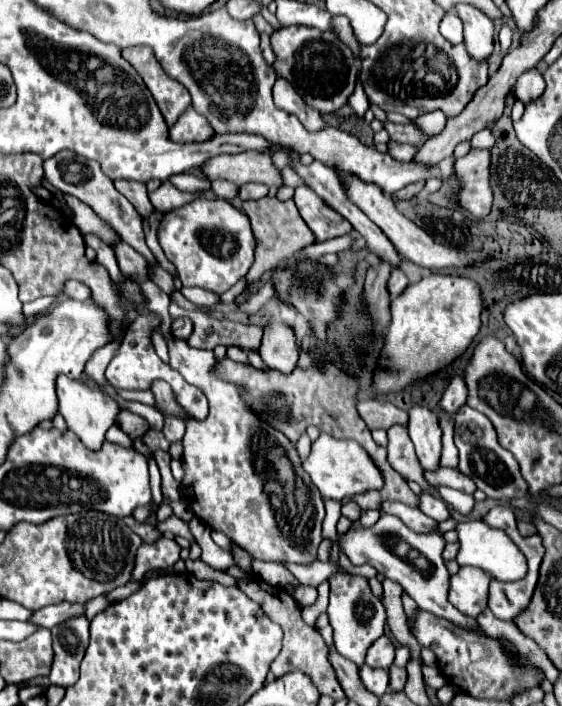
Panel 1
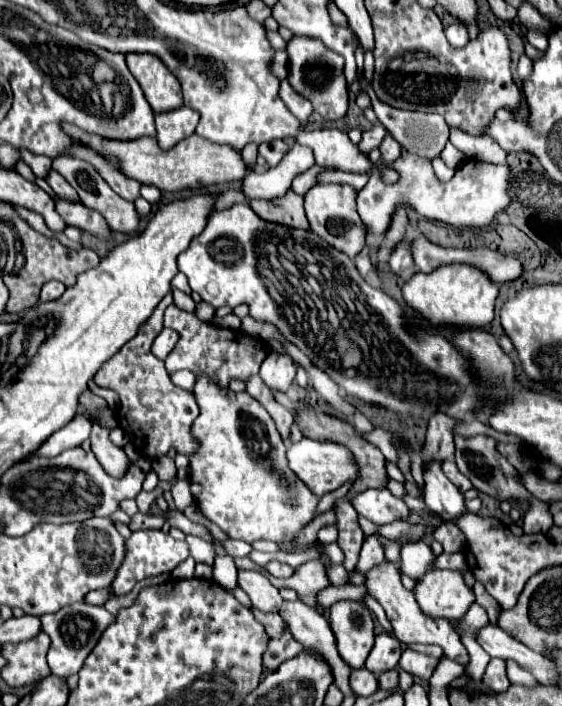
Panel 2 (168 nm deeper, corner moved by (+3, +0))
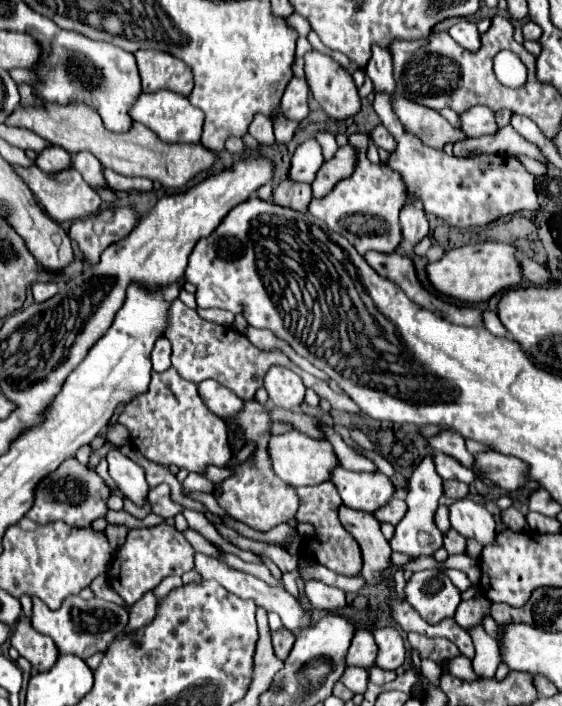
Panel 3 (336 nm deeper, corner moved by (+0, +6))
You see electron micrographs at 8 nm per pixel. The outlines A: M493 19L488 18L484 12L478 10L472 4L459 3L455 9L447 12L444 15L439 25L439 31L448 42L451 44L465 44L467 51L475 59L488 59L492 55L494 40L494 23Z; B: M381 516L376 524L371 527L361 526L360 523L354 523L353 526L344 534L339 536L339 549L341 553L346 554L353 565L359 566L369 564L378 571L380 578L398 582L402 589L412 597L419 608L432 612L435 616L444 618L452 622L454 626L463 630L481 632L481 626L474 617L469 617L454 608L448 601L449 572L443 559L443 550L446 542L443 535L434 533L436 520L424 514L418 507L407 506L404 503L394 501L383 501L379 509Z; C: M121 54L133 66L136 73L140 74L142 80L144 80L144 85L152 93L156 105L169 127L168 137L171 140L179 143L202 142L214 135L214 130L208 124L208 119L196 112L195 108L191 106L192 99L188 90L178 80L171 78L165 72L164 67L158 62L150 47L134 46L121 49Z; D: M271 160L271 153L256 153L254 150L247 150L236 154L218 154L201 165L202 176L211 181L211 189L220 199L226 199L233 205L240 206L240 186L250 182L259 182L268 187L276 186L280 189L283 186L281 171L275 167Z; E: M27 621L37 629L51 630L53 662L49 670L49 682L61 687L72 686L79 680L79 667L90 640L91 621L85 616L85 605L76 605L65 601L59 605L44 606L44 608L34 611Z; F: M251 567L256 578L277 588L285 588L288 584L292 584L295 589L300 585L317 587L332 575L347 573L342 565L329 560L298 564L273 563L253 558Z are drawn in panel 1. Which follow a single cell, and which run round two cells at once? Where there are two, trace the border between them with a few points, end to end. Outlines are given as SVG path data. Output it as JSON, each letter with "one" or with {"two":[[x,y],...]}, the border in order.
{"A":{"two":[[454,10],[462,23],[463,42]]},"B":{"two":[[381,515],[391,514],[398,517],[414,531],[433,533]]},"C":{"two":[[190,104],[179,116],[169,127]]},"D":{"two":[[211,181],[219,178],[228,179],[239,186]]},"E":{"two":[[84,615],[75,614],[50,629]]},"F":{"two":[[281,562],[290,573],[300,584]]}}

